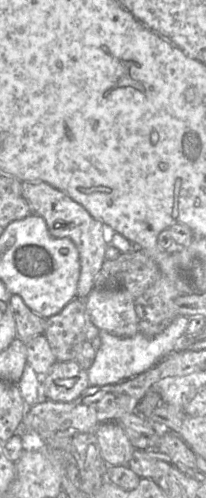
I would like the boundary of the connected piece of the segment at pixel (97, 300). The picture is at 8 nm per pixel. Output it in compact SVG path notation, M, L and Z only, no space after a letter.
M94 287L85 299L89 321L99 330L121 338L139 332L134 297L123 288Z

